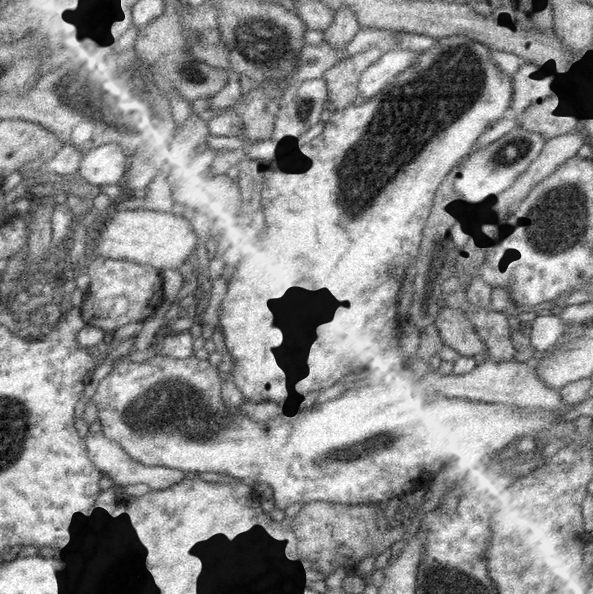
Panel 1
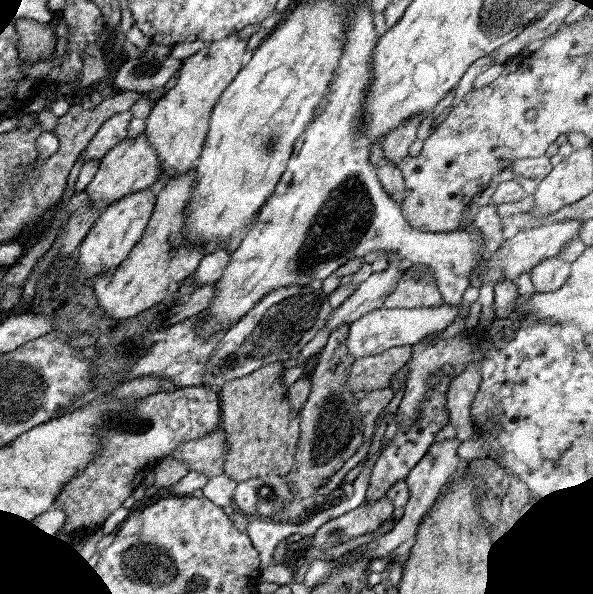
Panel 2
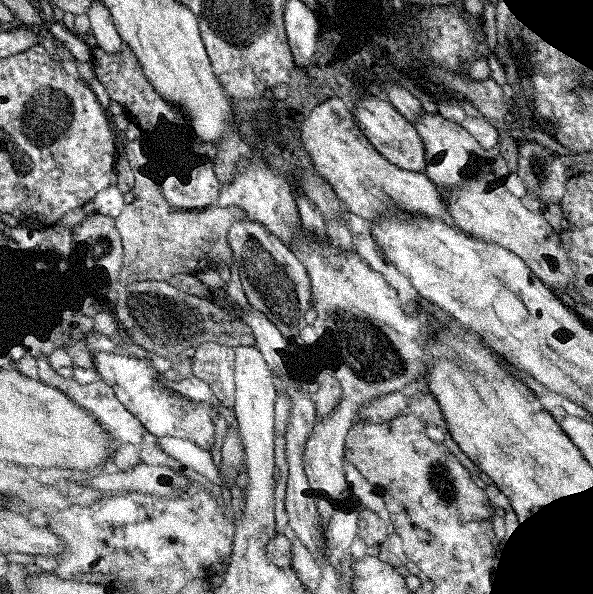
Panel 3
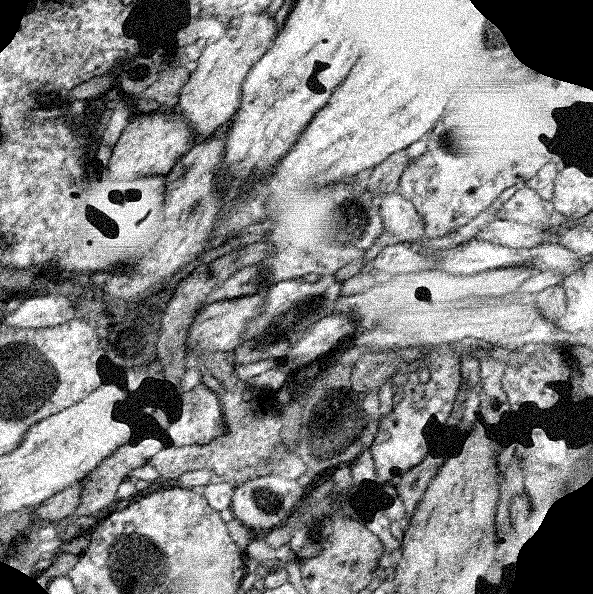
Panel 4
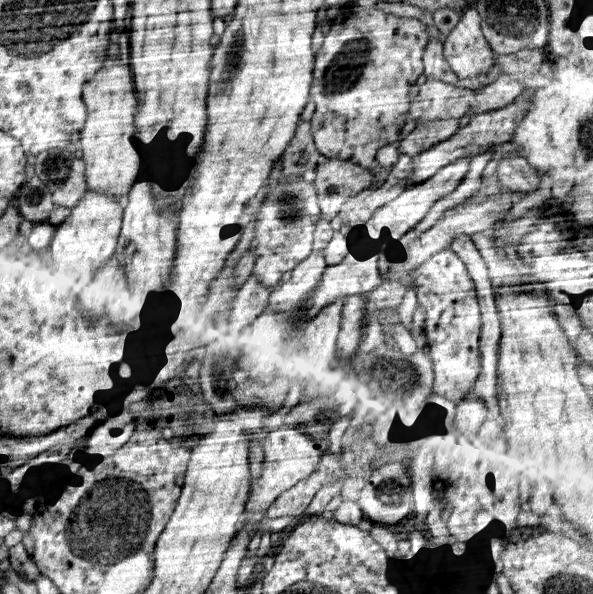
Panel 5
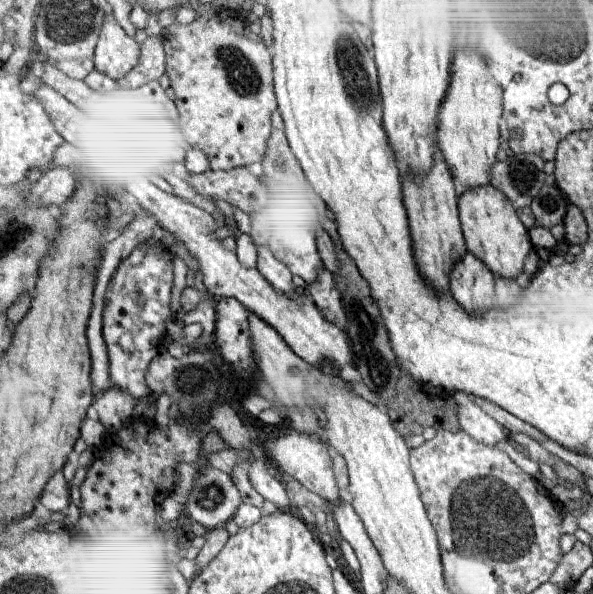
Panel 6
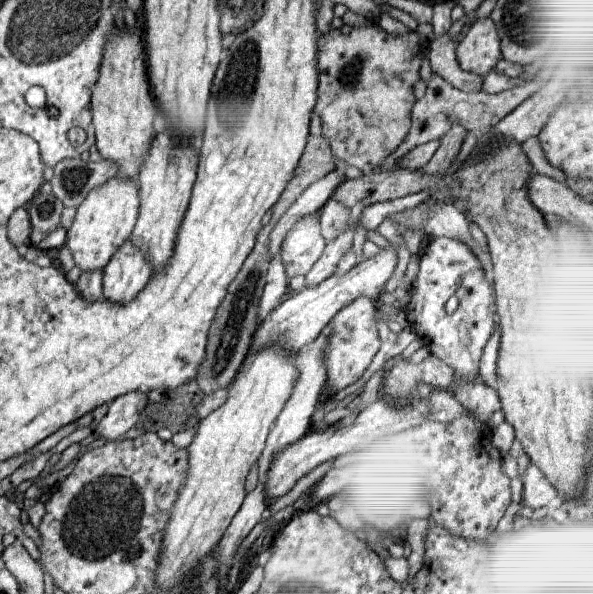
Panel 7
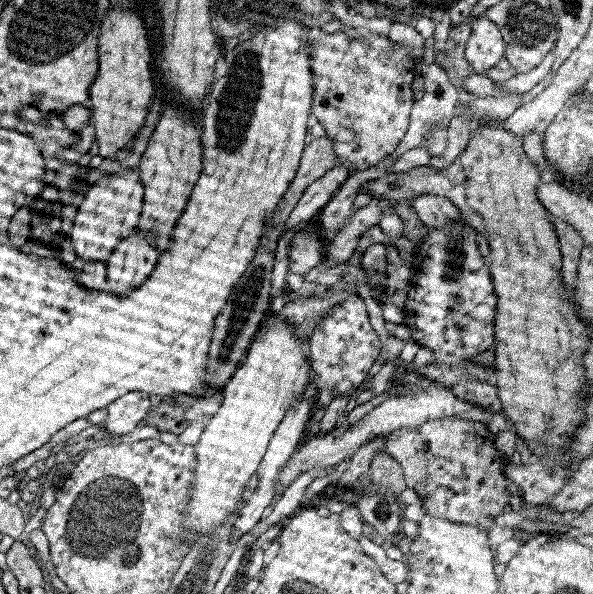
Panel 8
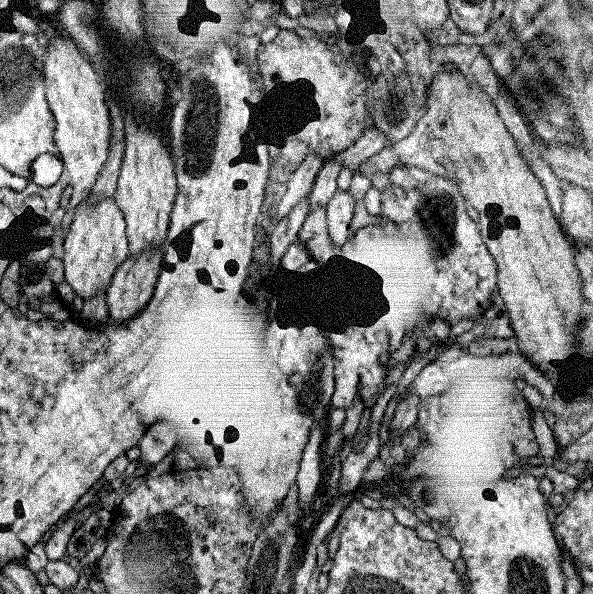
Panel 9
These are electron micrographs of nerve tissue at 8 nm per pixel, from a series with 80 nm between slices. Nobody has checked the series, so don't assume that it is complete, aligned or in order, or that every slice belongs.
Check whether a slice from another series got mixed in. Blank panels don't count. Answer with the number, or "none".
1

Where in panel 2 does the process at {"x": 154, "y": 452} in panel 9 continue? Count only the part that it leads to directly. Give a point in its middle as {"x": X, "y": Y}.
{"x": 9, "y": 334}

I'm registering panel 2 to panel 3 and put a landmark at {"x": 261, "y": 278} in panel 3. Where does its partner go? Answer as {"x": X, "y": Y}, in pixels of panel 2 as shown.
{"x": 282, "y": 335}

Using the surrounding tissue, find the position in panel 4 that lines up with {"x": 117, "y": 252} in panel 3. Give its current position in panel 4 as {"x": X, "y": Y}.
{"x": 267, "y": 479}

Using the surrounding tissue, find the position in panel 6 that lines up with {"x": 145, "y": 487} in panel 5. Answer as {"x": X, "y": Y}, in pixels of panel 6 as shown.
{"x": 455, "y": 485}

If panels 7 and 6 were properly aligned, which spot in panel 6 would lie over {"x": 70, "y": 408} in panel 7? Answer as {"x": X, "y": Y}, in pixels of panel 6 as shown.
{"x": 522, "y": 408}

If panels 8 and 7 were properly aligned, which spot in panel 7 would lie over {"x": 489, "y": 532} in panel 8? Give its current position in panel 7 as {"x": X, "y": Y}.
{"x": 489, "y": 532}

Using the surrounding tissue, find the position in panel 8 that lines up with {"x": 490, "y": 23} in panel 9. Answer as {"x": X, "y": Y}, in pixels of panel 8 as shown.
{"x": 545, "y": 71}

